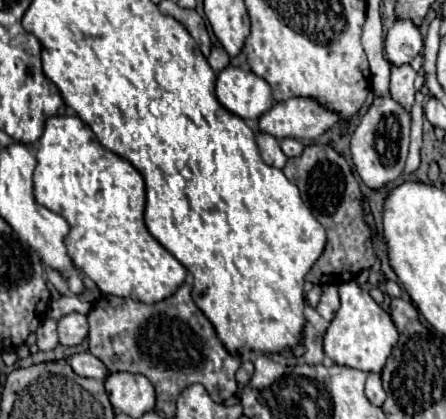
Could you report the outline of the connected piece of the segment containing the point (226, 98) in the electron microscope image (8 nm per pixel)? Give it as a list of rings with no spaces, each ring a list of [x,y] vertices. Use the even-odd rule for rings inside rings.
[[[228,66],[218,74],[216,98],[232,114],[256,120],[272,108],[270,86],[250,70]]]

